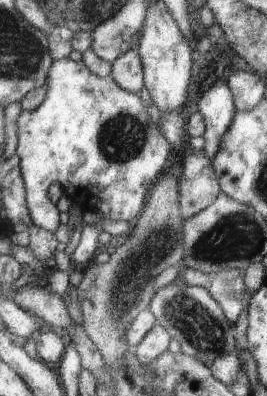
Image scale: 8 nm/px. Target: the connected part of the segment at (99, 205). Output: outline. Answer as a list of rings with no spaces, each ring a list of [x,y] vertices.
[[[70,57],[52,61],[47,72],[47,83],[45,85],[47,86],[46,98],[40,103],[40,106],[37,106],[36,110],[33,111],[23,110],[17,118],[18,138],[16,154],[20,157],[20,170],[23,183],[25,184],[25,197],[33,223],[47,230],[49,234],[53,234],[56,228],[58,228],[61,214],[56,205],[50,201],[50,196],[48,196],[48,188],[50,188],[50,184],[54,184],[54,182],[61,184],[63,192],[68,198],[80,206],[82,212],[90,210],[100,212],[100,214],[103,214],[103,217],[108,220],[136,222],[151,186],[155,183],[155,180],[163,174],[162,170],[164,170],[164,164],[166,164],[166,160],[168,160],[171,145],[169,140],[161,133],[159,126],[152,121],[148,110],[144,108],[144,101],[139,98],[139,94],[134,94],[120,88],[111,75],[101,77],[97,74],[92,74],[92,71],[84,64],[84,61],[73,61]]]

